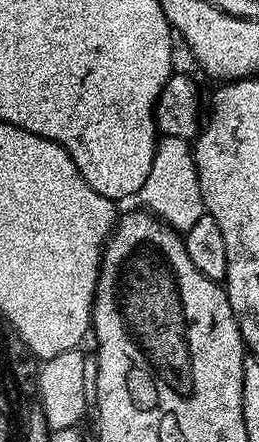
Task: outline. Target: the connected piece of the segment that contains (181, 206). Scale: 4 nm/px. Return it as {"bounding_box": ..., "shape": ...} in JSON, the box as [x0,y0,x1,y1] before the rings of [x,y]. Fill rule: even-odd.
{"bounding_box":[138,135,206,229],"shape":[[[165,135],[157,142],[154,162],[150,165],[150,174],[146,177],[146,185],[142,185],[138,199],[144,202],[141,203],[143,210],[151,211],[168,226],[177,229],[194,225],[198,217],[206,214],[194,147],[189,140]]]}

